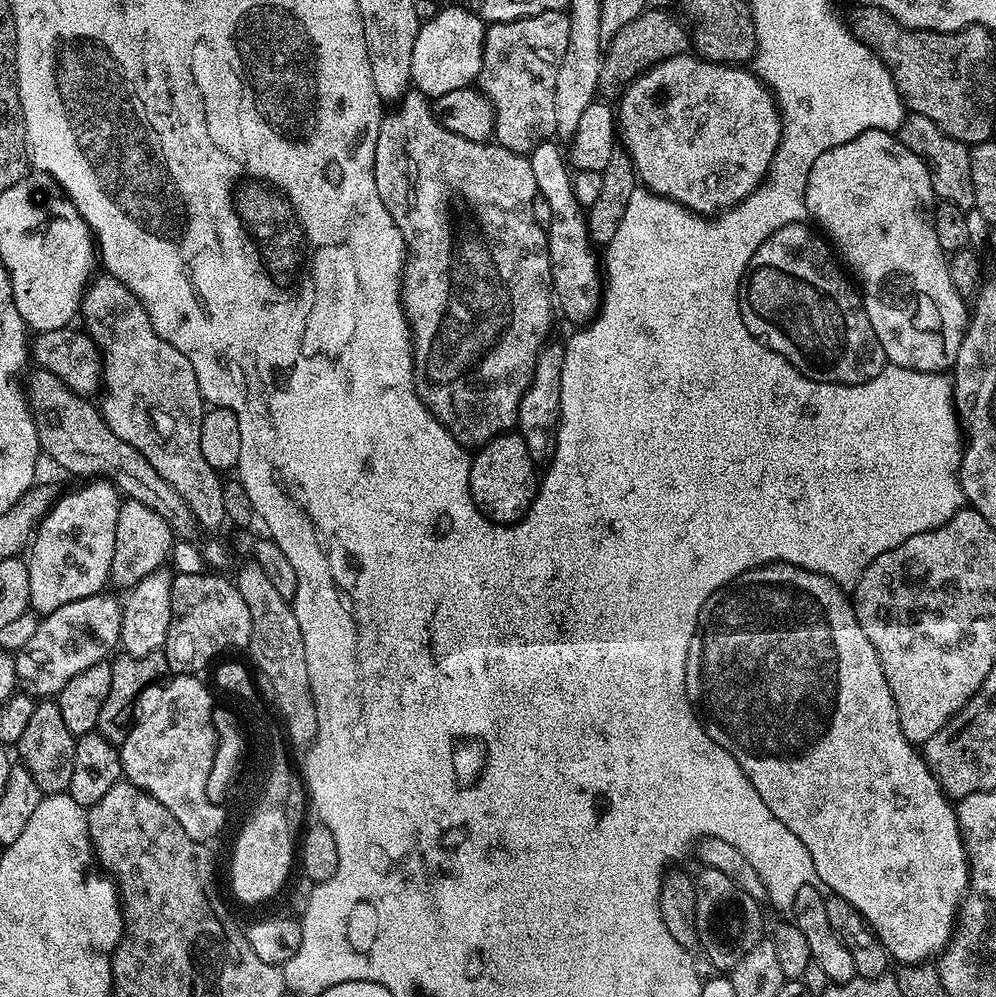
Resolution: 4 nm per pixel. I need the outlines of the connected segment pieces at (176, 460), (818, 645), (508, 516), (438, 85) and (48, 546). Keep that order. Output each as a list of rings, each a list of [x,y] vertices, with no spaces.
[[[107,274],[97,275],[84,289],[84,297],[80,299],[79,319],[84,319],[83,331],[91,336],[99,349],[103,361],[102,395],[98,400],[100,414],[106,426],[122,438],[122,442],[130,442],[145,456],[146,462],[182,494],[182,502],[194,514],[201,529],[216,528],[225,523],[224,507],[222,506],[222,490],[225,481],[221,473],[215,472],[202,458],[202,438],[206,435],[204,428],[204,408],[206,401],[200,392],[198,378],[194,366],[190,366],[190,358],[182,354],[182,350],[174,350],[166,338],[162,338],[152,328],[150,318],[140,300],[118,278]]]
[[[761,564],[754,570],[741,572],[738,579],[727,581],[724,587],[716,589],[716,593],[709,596],[700,609],[700,627],[692,637],[686,661],[684,690],[709,740],[718,742],[718,746],[725,748],[736,759],[740,771],[748,775],[750,787],[761,795],[766,806],[770,806],[774,818],[802,838],[802,846],[806,846],[806,850],[810,850],[810,858],[814,858],[817,881],[831,895],[846,898],[846,902],[850,902],[850,906],[866,918],[889,957],[895,963],[897,960],[900,966],[923,964],[939,957],[952,937],[952,929],[960,915],[960,905],[970,892],[964,839],[953,801],[944,793],[935,774],[928,769],[928,763],[917,745],[910,744],[906,734],[902,734],[898,706],[886,682],[882,662],[870,638],[866,638],[866,630],[862,630],[858,622],[849,593],[830,578],[814,574],[797,564]]]
[[[519,431],[502,432],[489,442],[483,445],[471,457],[468,466],[468,495],[474,503],[479,515],[483,516],[485,521],[499,524],[515,524],[523,520],[524,515],[532,506],[532,501],[536,499],[538,491],[538,465],[532,459],[530,450],[526,450],[526,442],[520,436]]]
[[[467,6],[461,8],[444,8],[432,17],[425,19],[418,30],[418,38],[414,38],[414,58],[410,61],[412,84],[429,98],[442,94],[450,94],[450,90],[462,90],[475,85],[480,79],[482,56],[484,54],[484,33],[486,24],[477,13]]]
[[[92,478],[81,484],[84,484],[81,488],[65,496],[63,493],[46,513],[26,556],[30,574],[30,608],[41,617],[58,610],[58,606],[66,606],[66,602],[101,595],[105,591],[104,583],[109,583],[112,574],[116,523],[122,497],[116,487],[103,478]]]

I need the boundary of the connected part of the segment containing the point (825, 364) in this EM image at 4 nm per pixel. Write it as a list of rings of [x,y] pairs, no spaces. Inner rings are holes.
[[[804,222],[787,224],[757,244],[754,258],[748,260],[746,283],[742,288],[742,322],[775,355],[785,356],[789,364],[812,380],[827,384],[870,382],[870,378],[878,378],[886,366],[882,342],[878,342],[878,334],[874,334],[874,326],[870,326],[861,293],[846,275],[829,241],[823,235],[815,236],[808,226]]]

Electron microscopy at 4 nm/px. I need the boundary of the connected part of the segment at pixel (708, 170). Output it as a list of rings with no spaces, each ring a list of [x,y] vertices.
[[[695,54],[671,56],[662,62],[658,62],[654,67],[647,68],[641,76],[623,89],[621,96],[624,97],[620,100],[620,108],[618,104],[618,136],[634,162],[637,181],[643,187],[645,184],[648,187],[645,189],[651,195],[665,196],[669,202],[680,204],[687,211],[698,212],[705,217],[712,218],[721,212],[735,208],[756,188],[764,184],[766,177],[769,175],[772,160],[776,156],[776,151],[780,149],[780,138],[784,135],[784,125],[780,105],[776,97],[773,96],[771,87],[765,84],[763,79],[756,75],[755,71],[735,64],[715,64]]]

